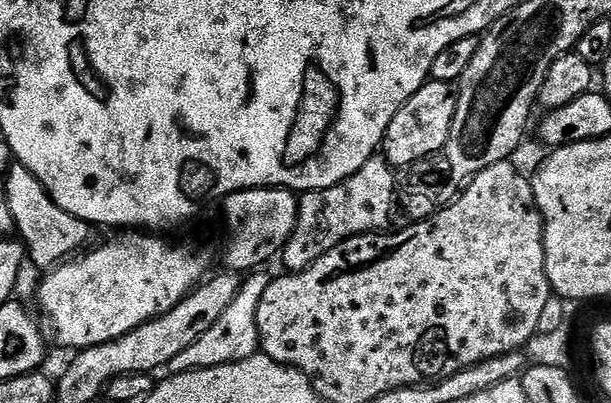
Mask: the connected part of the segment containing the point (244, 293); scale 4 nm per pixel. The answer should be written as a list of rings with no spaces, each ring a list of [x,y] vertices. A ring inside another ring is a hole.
[[[258,270],[251,273],[242,284],[235,300],[228,306],[224,315],[188,349],[176,356],[169,364],[169,371],[173,374],[182,374],[185,371],[203,370],[206,367],[216,367],[220,364],[238,362],[248,359],[259,351],[259,325],[256,324],[256,314],[259,311],[260,299],[264,296],[265,289],[272,283],[273,277],[267,271]]]

